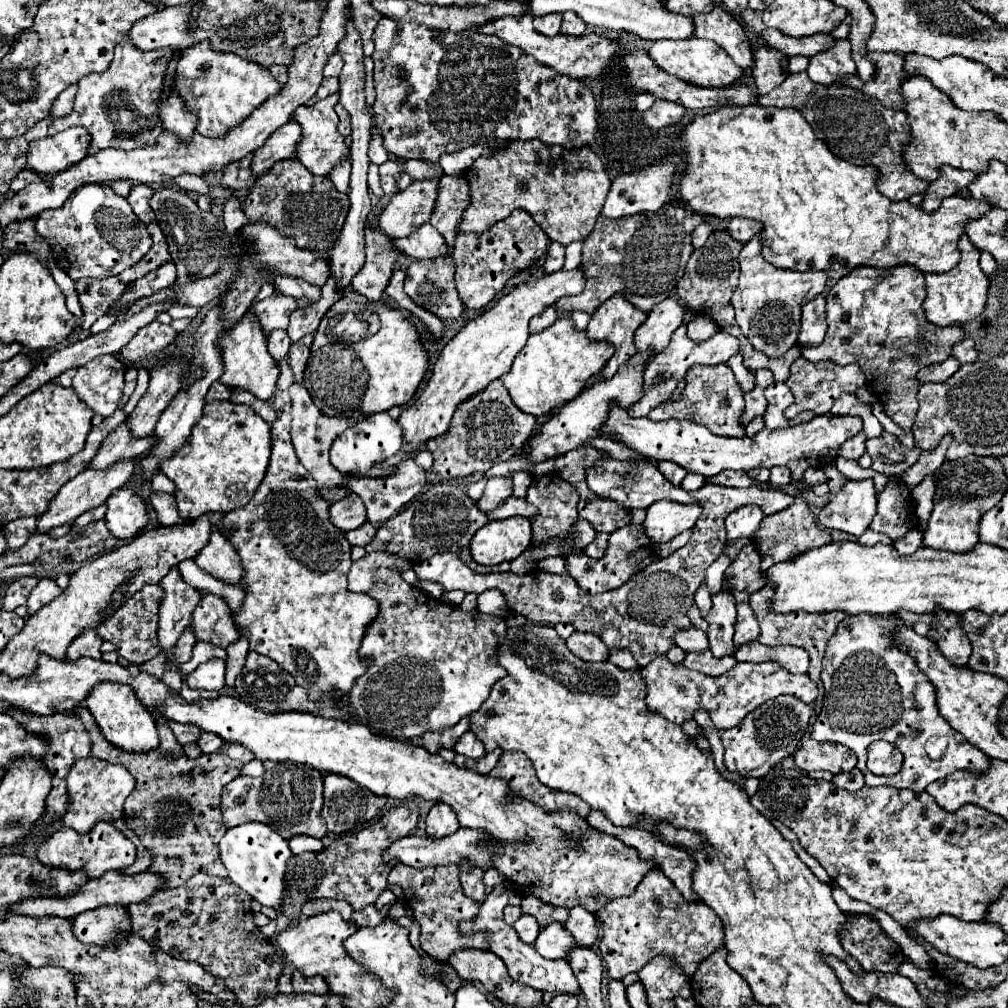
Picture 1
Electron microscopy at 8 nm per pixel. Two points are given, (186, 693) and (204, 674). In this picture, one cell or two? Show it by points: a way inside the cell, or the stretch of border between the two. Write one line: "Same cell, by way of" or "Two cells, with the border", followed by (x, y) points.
Two cells, with the border (185, 680), (187, 682), (187, 685), (191, 689), (215, 691)

